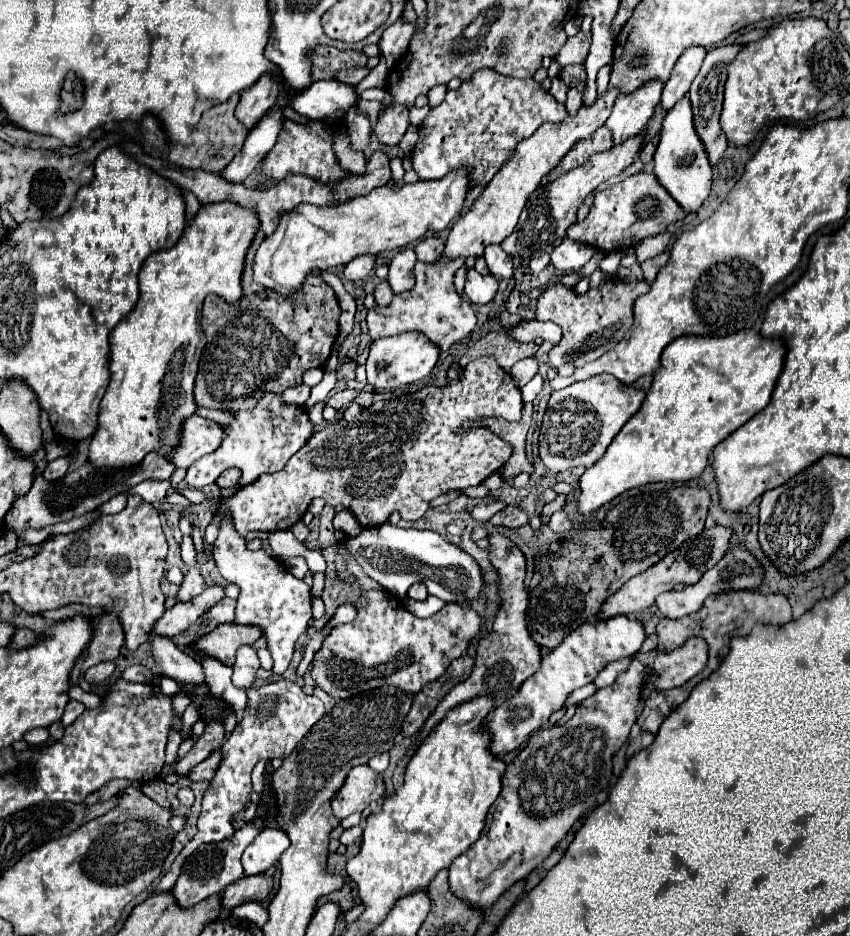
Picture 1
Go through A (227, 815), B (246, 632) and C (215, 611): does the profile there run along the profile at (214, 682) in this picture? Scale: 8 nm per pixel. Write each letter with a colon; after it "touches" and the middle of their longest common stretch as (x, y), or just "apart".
A: touches (246, 697)
B: touches (217, 659)
C: apart

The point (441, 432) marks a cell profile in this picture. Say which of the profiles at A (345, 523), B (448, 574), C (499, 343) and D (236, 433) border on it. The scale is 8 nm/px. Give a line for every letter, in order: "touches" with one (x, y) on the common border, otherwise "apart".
A: touches (354, 517)
B: touches (375, 526)
C: touches (490, 357)
D: touches (284, 466)

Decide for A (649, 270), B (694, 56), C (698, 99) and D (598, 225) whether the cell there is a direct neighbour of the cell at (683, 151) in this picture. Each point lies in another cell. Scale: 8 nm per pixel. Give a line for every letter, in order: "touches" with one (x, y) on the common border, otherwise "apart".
A: apart
B: touches (676, 103)
C: touches (696, 130)
D: touches (670, 194)

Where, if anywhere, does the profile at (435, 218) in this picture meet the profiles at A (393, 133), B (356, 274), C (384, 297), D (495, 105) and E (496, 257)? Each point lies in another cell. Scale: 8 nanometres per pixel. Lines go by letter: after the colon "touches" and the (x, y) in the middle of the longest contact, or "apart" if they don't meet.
A: apart
B: touches (358, 256)
C: apart
D: touches (446, 174)
E: apart

